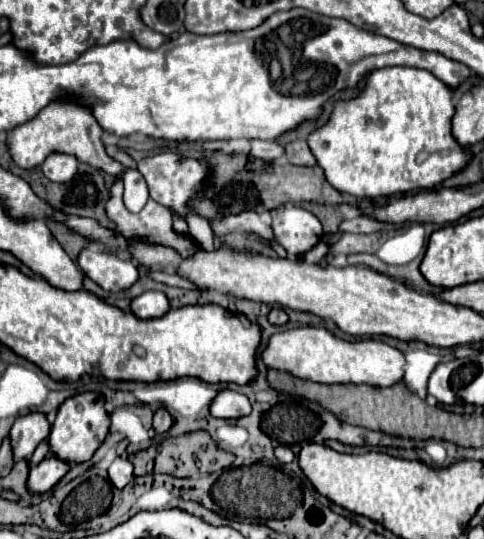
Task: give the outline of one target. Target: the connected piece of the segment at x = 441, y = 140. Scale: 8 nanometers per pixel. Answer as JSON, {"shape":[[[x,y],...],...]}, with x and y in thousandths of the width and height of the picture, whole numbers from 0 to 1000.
{"shape":[[[798,124],[760,139],[756,161],[736,184],[698,187],[678,228],[636,254],[636,269],[682,343],[723,365],[781,369],[855,351],[901,347],[967,302],[959,273],[950,273],[930,247],[934,213],[934,165],[926,165],[888,132],[855,124]]]}

